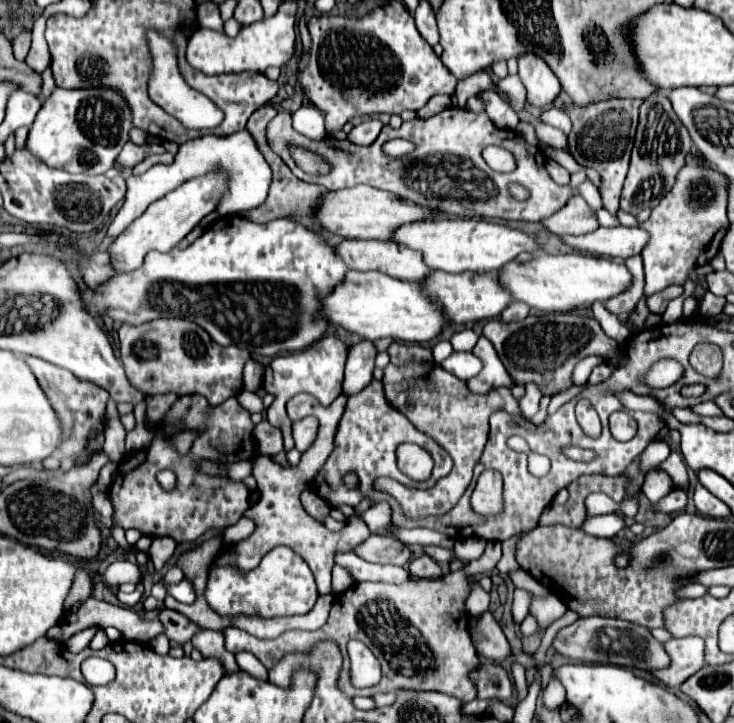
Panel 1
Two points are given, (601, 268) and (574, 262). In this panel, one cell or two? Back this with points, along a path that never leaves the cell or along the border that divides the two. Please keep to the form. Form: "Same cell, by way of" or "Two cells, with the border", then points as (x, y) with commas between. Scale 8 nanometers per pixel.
Same cell, by way of (586, 270)

